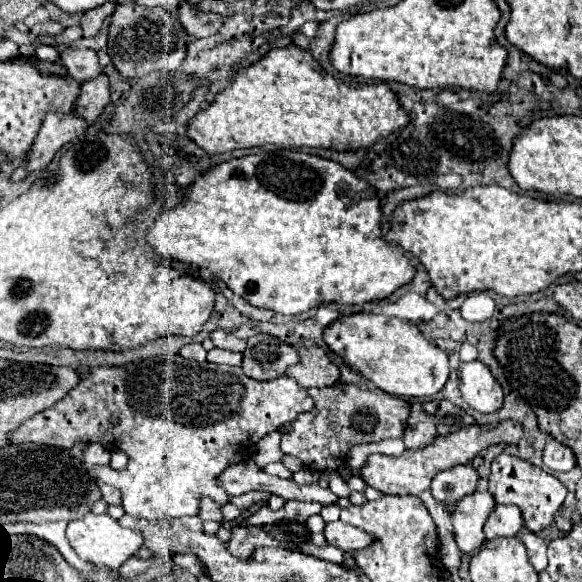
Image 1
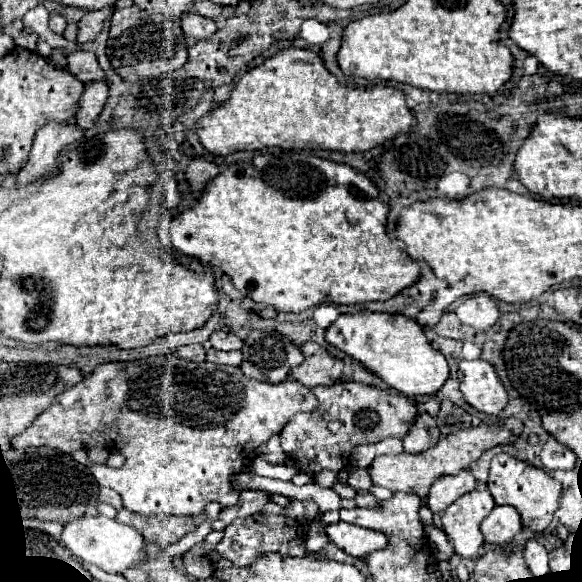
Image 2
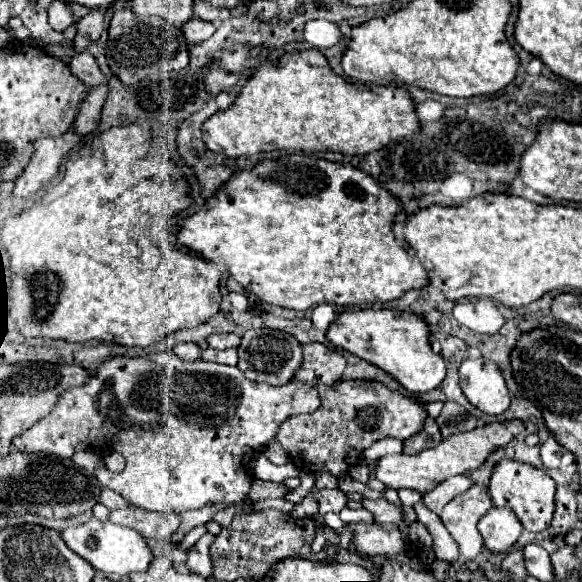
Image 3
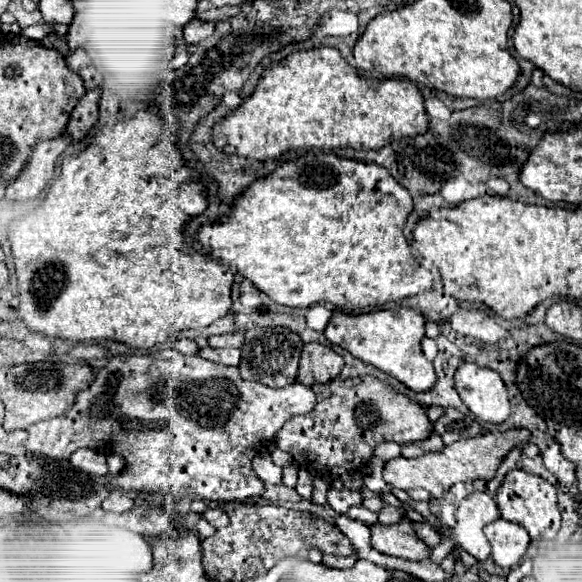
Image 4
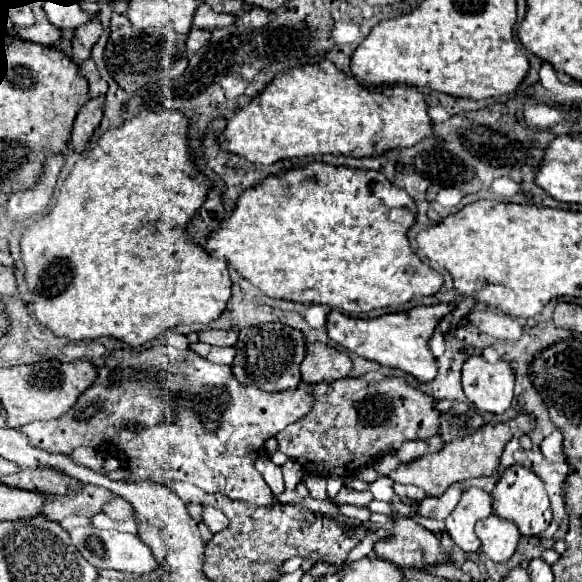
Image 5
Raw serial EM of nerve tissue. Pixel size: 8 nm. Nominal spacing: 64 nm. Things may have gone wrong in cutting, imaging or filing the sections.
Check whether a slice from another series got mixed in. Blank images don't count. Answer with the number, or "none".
none

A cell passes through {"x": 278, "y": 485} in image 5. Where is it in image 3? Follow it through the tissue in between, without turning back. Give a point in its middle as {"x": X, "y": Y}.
{"x": 263, "y": 470}

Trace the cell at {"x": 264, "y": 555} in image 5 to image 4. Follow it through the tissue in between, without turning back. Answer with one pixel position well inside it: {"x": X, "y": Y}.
{"x": 259, "y": 536}

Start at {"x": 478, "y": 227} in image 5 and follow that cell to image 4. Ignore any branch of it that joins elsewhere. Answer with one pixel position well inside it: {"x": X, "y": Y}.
{"x": 511, "y": 256}

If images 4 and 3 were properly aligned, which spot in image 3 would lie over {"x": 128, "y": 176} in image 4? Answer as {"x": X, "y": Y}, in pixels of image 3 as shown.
{"x": 128, "y": 177}

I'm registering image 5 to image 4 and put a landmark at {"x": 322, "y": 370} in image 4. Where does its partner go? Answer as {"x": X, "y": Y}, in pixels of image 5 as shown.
{"x": 326, "y": 370}

